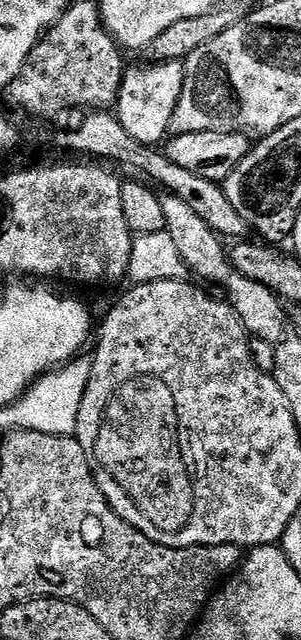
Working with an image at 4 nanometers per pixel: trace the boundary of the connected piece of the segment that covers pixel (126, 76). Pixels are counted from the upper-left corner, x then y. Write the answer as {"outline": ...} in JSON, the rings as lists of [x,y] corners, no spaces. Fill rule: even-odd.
{"outline":[[[169,59],[166,63],[150,63],[146,67],[127,66],[122,75],[122,84],[116,104],[120,125],[131,137],[136,137],[146,147],[161,144],[171,134],[172,113],[180,101],[184,89],[185,62]]]}

